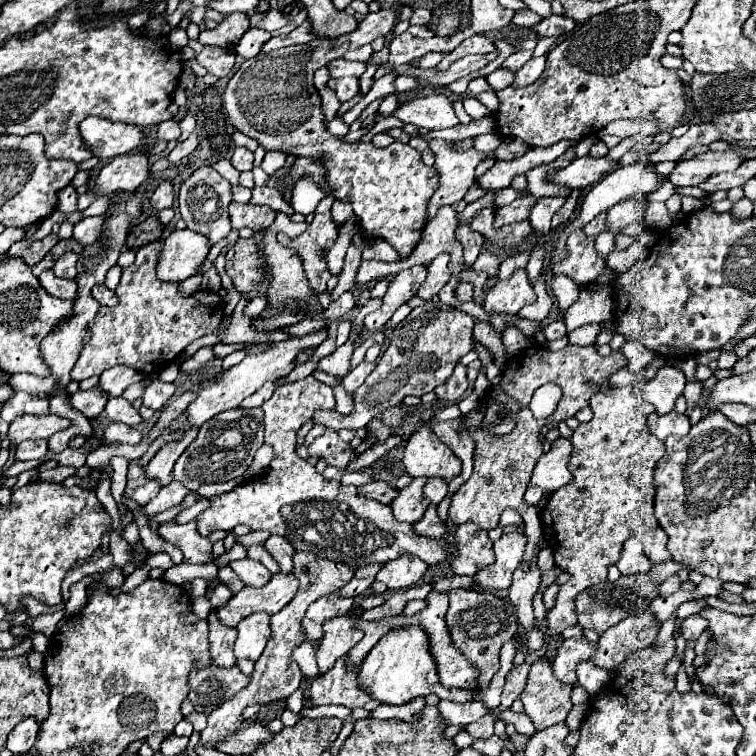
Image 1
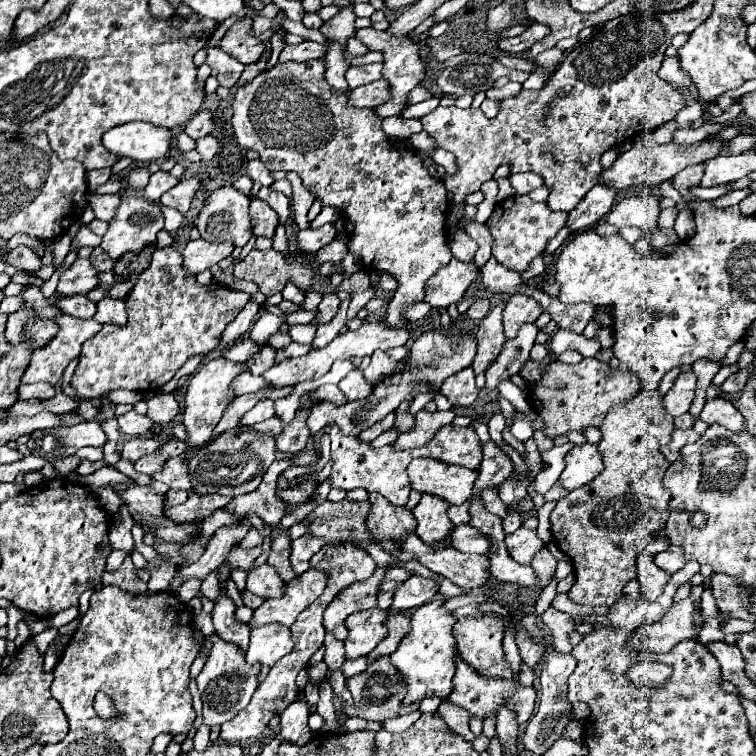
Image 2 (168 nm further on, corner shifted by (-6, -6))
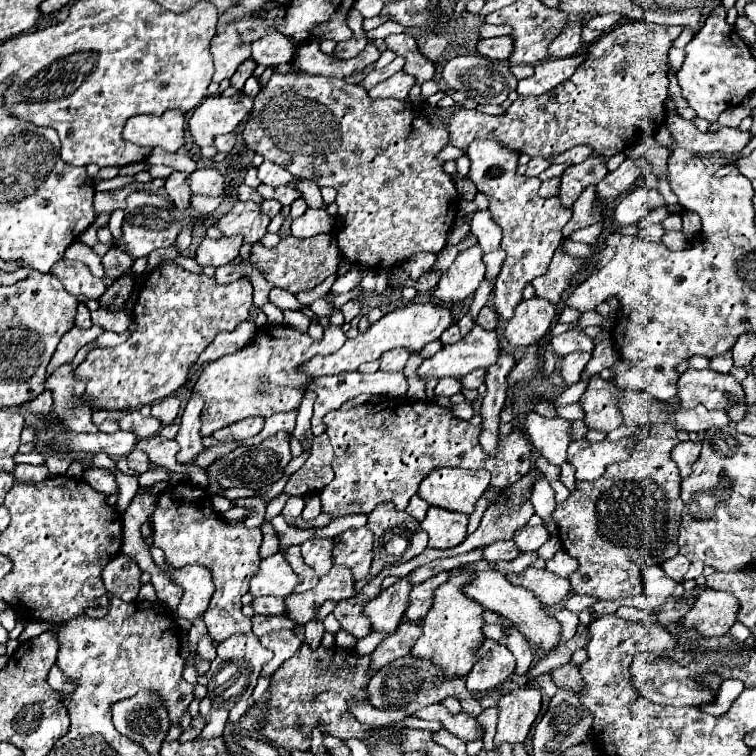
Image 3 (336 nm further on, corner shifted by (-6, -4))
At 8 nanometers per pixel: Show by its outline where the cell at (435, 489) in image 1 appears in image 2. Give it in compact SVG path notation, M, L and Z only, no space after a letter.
M466 500L464 504L460 506L448 506L448 516L454 524L466 524L470 520L470 514L468 514L468 508L470 508L470 502Z

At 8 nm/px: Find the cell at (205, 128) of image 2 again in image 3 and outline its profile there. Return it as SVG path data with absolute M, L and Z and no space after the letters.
M242 94L240 102L234 102L234 98L218 96L218 98L206 98L200 106L194 110L194 114L188 120L190 132L198 146L210 146L218 134L228 134L238 128L238 124L250 114L252 110L252 98Z

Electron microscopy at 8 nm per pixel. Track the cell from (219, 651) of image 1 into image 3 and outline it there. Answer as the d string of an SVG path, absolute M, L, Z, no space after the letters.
M188 482L172 484L158 496L156 510L152 514L152 538L154 546L164 550L166 560L172 568L198 564L212 572L216 592L212 596L212 604L204 614L204 622L208 634L216 642L222 642L232 634L252 632L250 618L242 614L240 598L248 592L250 576L260 566L258 548L262 544L262 530L246 528L244 524L228 524L210 502L210 494L200 486L190 488Z

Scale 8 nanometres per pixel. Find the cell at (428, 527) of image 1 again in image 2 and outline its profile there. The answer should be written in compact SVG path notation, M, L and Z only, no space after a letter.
M460 524L460 526L456 526L454 532L450 532L448 540L452 542L454 548L458 548L458 550L462 550L462 552L484 554L484 552L490 550L490 542L488 542L488 538L484 536L484 540L482 540L482 534L480 534L476 528L468 526L468 524Z

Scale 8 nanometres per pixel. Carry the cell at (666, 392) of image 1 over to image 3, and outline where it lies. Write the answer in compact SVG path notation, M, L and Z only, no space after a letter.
M688 368L678 380L678 398L686 408L704 404L708 410L728 412L732 406L742 404L744 390L730 374L720 374L710 368Z

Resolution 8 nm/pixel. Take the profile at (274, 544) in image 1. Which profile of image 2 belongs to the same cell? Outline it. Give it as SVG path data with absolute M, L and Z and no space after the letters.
M302 536L298 540L292 542L292 552L290 552L290 564L294 568L296 574L302 574L310 568L310 556L314 552L318 552L320 548L324 546L324 542L320 538L314 538L314 536Z

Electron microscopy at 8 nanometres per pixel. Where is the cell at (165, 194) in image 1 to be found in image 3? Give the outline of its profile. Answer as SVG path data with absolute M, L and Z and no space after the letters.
M200 168L190 174L190 190L192 194L220 196L224 194L224 176L214 168Z

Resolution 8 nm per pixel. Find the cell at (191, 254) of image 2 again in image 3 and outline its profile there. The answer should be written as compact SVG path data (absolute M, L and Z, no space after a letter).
M234 236L234 238L220 238L220 240L212 240L212 238L204 238L198 252L196 252L196 262L200 266L224 266L228 262L232 262L242 246L242 238Z

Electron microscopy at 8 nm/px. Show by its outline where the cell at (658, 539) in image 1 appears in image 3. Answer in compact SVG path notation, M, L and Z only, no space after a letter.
M678 554L678 556L670 558L670 560L666 560L666 562L662 564L662 570L664 570L672 580L676 580L678 584L682 584L682 582L684 582L684 576L686 576L686 572L688 572L688 566L690 566L690 560Z

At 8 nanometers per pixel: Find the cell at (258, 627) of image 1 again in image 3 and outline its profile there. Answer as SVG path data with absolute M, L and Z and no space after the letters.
M292 630L270 632L260 642L262 642L264 648L274 652L274 658L262 666L260 676L272 676L278 670L278 666L282 662L286 662L288 658L292 658L300 650L300 646L302 646L302 640Z

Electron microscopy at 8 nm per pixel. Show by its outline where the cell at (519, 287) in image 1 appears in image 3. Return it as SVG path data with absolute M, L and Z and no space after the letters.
M538 296L532 300L522 300L506 326L504 336L516 348L538 344L552 326L554 318L556 308L548 300Z

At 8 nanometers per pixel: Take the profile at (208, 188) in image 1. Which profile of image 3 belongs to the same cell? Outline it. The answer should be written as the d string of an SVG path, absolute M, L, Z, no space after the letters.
M238 202L220 222L218 228L224 236L244 236L246 244L260 242L268 232L270 218L262 214L254 202Z

